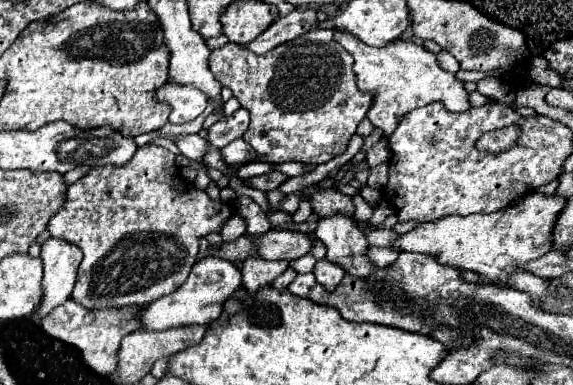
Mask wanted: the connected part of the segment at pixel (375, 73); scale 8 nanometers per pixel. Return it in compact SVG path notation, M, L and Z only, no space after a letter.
M335 28L335 40L355 58L357 84L361 92L369 92L373 96L367 118L373 126L379 126L385 134L391 134L397 128L399 116L405 116L409 110L425 106L429 102L441 100L451 112L463 112L469 108L467 92L463 82L457 80L451 72L439 68L433 52L417 46L409 40L393 40L381 48L367 46L357 40L353 34Z

